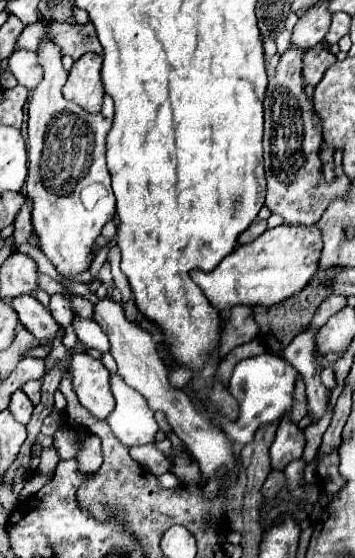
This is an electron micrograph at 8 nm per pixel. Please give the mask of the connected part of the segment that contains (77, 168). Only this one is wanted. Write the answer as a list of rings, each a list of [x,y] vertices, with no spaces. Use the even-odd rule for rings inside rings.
[[[43,37],[37,49],[37,59],[43,67],[43,81],[33,89],[29,101],[29,175],[25,181],[25,189],[27,197],[33,201],[33,227],[39,235],[41,251],[61,275],[77,275],[89,269],[89,251],[95,239],[101,235],[103,225],[115,215],[115,195],[105,165],[105,137],[111,129],[111,121],[105,119],[101,113],[89,113],[81,109],[61,95],[67,71],[61,63],[59,45]]]

